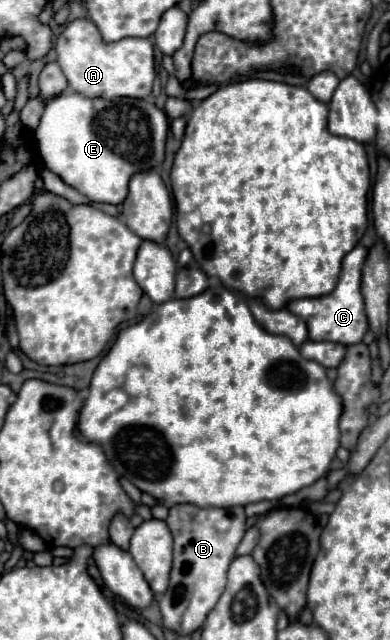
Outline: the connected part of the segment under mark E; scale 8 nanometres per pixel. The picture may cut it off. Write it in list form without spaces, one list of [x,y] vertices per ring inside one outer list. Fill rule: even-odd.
[[[62,93],[46,105],[36,129],[38,151],[44,165],[66,185],[94,203],[118,205],[126,199],[128,181],[142,171],[164,163],[168,117],[146,99],[86,99]]]

